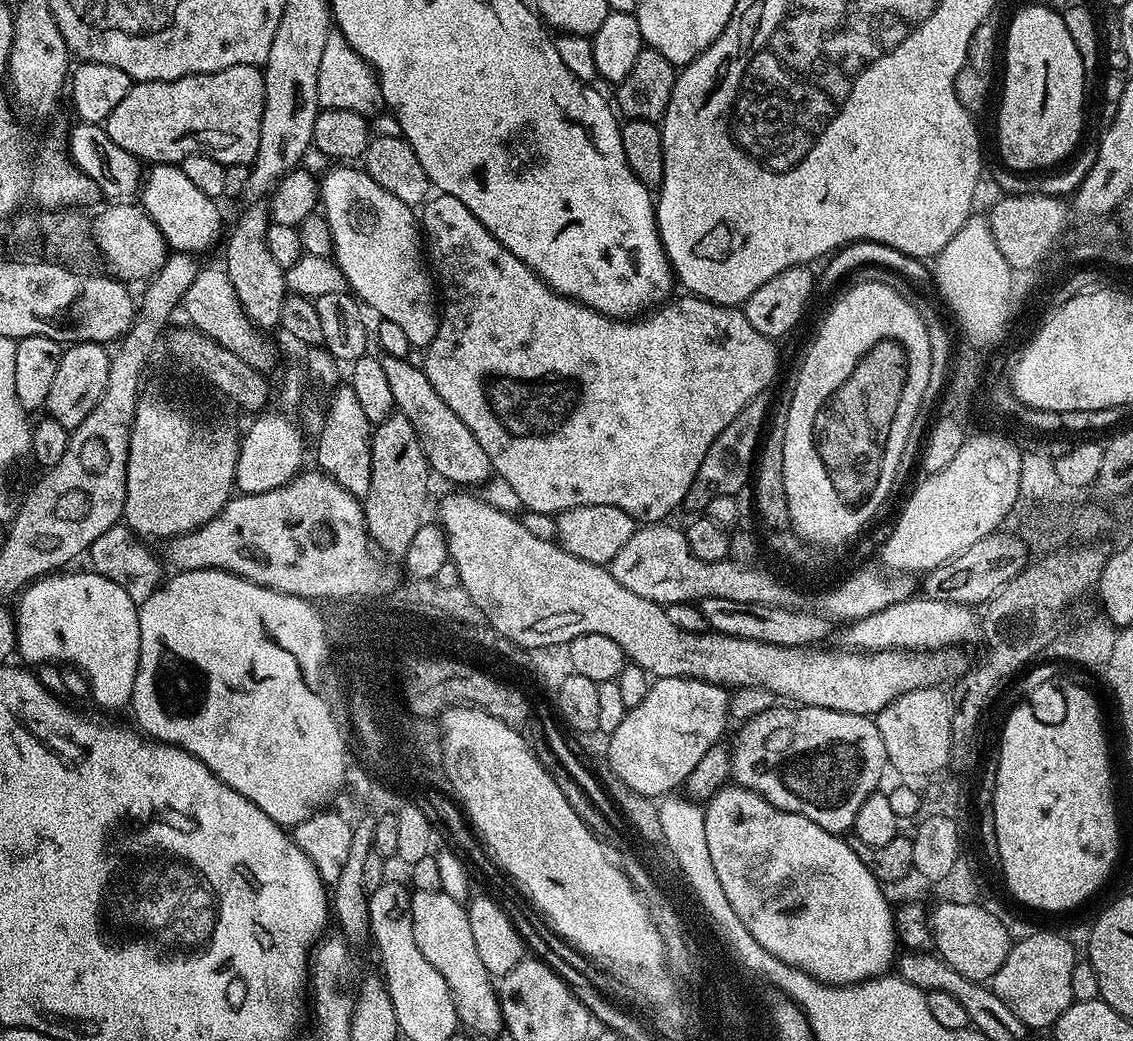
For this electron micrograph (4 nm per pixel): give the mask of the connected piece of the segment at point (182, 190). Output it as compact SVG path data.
M151 165L143 177L138 203L154 222L154 226L158 226L169 249L201 254L220 236L220 208L216 205L219 203L196 189L177 165Z

